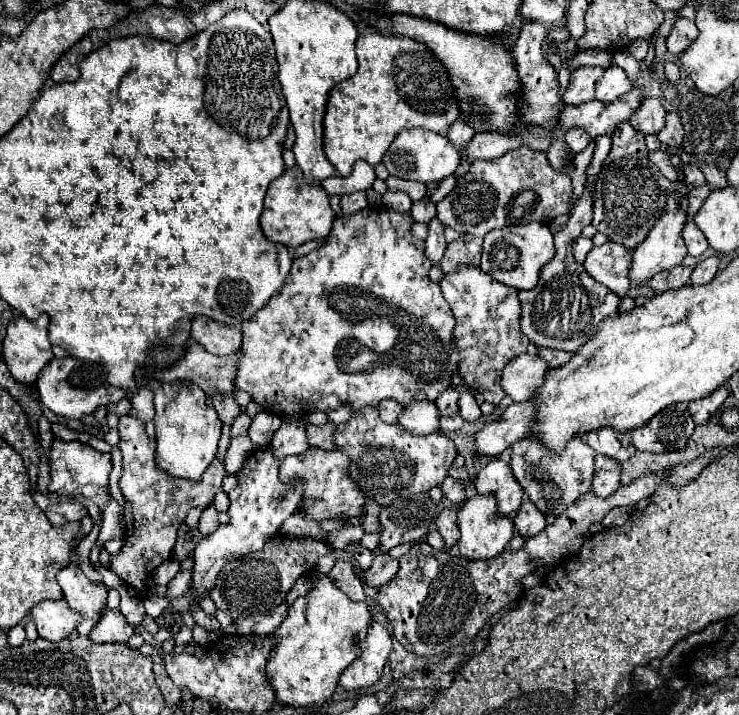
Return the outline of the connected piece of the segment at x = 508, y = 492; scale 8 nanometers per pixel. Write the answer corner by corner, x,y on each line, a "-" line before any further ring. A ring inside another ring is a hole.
497,457
491,459
491,461
481,469
481,473
479,473
477,479
475,479
475,487
477,487
477,493
495,493
495,495
497,495
497,501
499,501
497,509
499,509
499,513
503,513
503,515
515,513
515,511
521,507
521,503
523,503
523,489
521,489
521,485
517,483
517,479
513,477
511,467
509,467
505,461
497,459

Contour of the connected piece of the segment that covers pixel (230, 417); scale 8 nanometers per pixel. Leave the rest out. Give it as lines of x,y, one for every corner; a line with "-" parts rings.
225,397
225,401
211,401
211,405
215,407
219,419
225,425
233,425
233,421
237,419
237,415
241,415
241,409
239,409
239,405
235,403
233,397

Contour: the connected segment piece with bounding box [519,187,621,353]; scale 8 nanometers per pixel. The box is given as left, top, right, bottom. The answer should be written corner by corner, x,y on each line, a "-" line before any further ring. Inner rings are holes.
585,187
583,195
571,209
571,217
567,227
555,233
557,253
549,265
541,271
541,281
529,289
519,291
521,301
521,329
537,347
553,347
569,353
577,353
599,329
599,323
605,317
619,315
621,297
617,297
611,289
597,283
581,263
573,261
573,253
569,253
569,241
581,235
581,229
591,223
593,217
593,195

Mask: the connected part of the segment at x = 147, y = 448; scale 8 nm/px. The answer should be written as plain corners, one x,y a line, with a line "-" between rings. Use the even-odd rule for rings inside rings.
131,415
119,417
119,449
123,453
123,475
119,485
125,493
125,543
119,555
111,559
111,569
135,591
143,593
151,585
153,571
167,559
171,559
171,551
177,539
177,531
191,507
211,505
215,493
221,491
221,479
227,475
223,461
213,461
203,473
201,481
177,479
165,473
155,463
155,441
147,437
145,425

